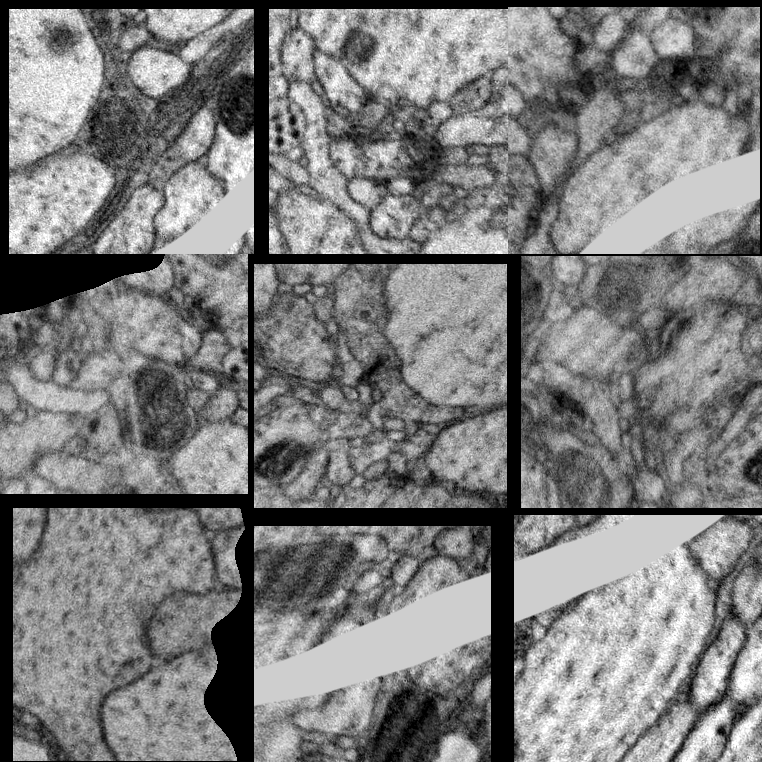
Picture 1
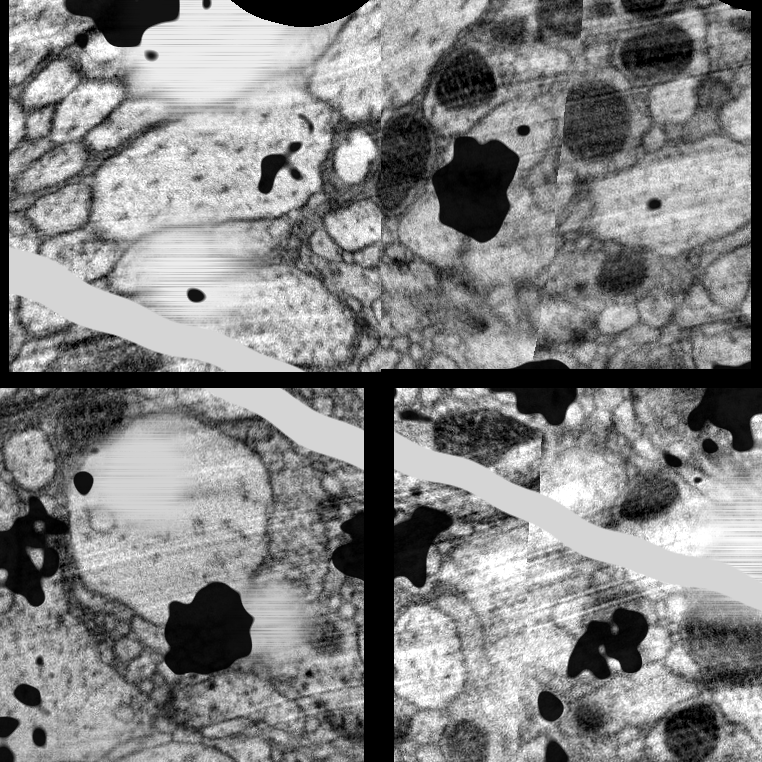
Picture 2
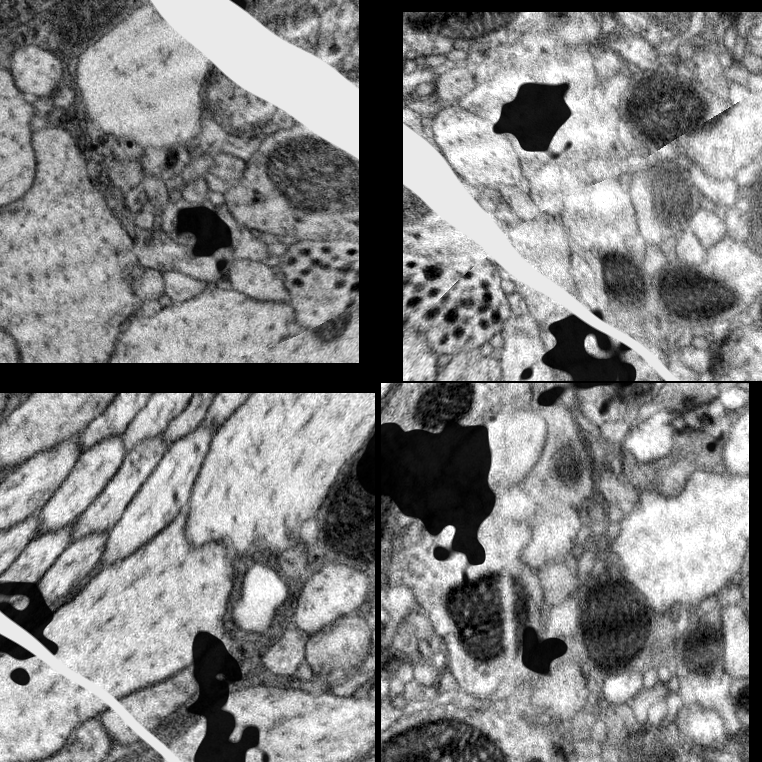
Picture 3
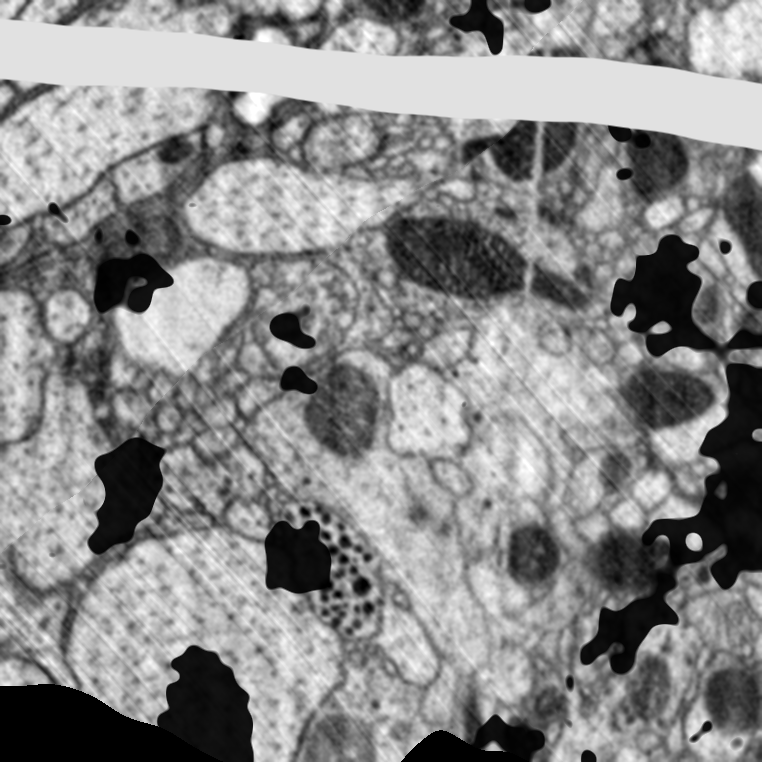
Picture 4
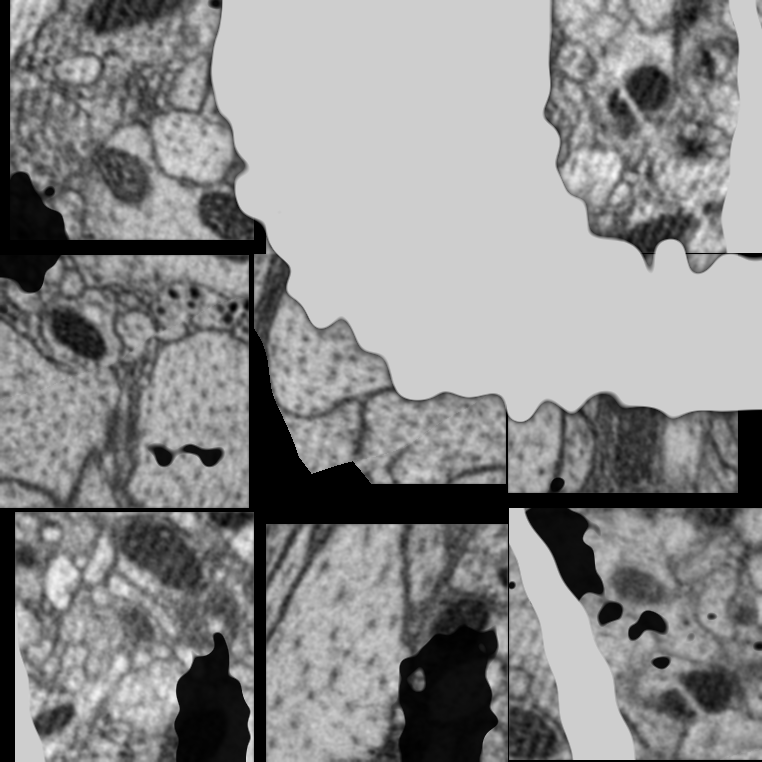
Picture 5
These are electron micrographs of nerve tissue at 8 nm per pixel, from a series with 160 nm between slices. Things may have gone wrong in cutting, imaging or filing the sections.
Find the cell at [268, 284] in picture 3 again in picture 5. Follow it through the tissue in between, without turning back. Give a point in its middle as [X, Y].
[135, 331]

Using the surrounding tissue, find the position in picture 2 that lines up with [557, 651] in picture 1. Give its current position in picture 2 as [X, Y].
[292, 184]

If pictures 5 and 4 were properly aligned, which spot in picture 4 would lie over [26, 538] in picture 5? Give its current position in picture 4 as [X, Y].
[673, 146]

